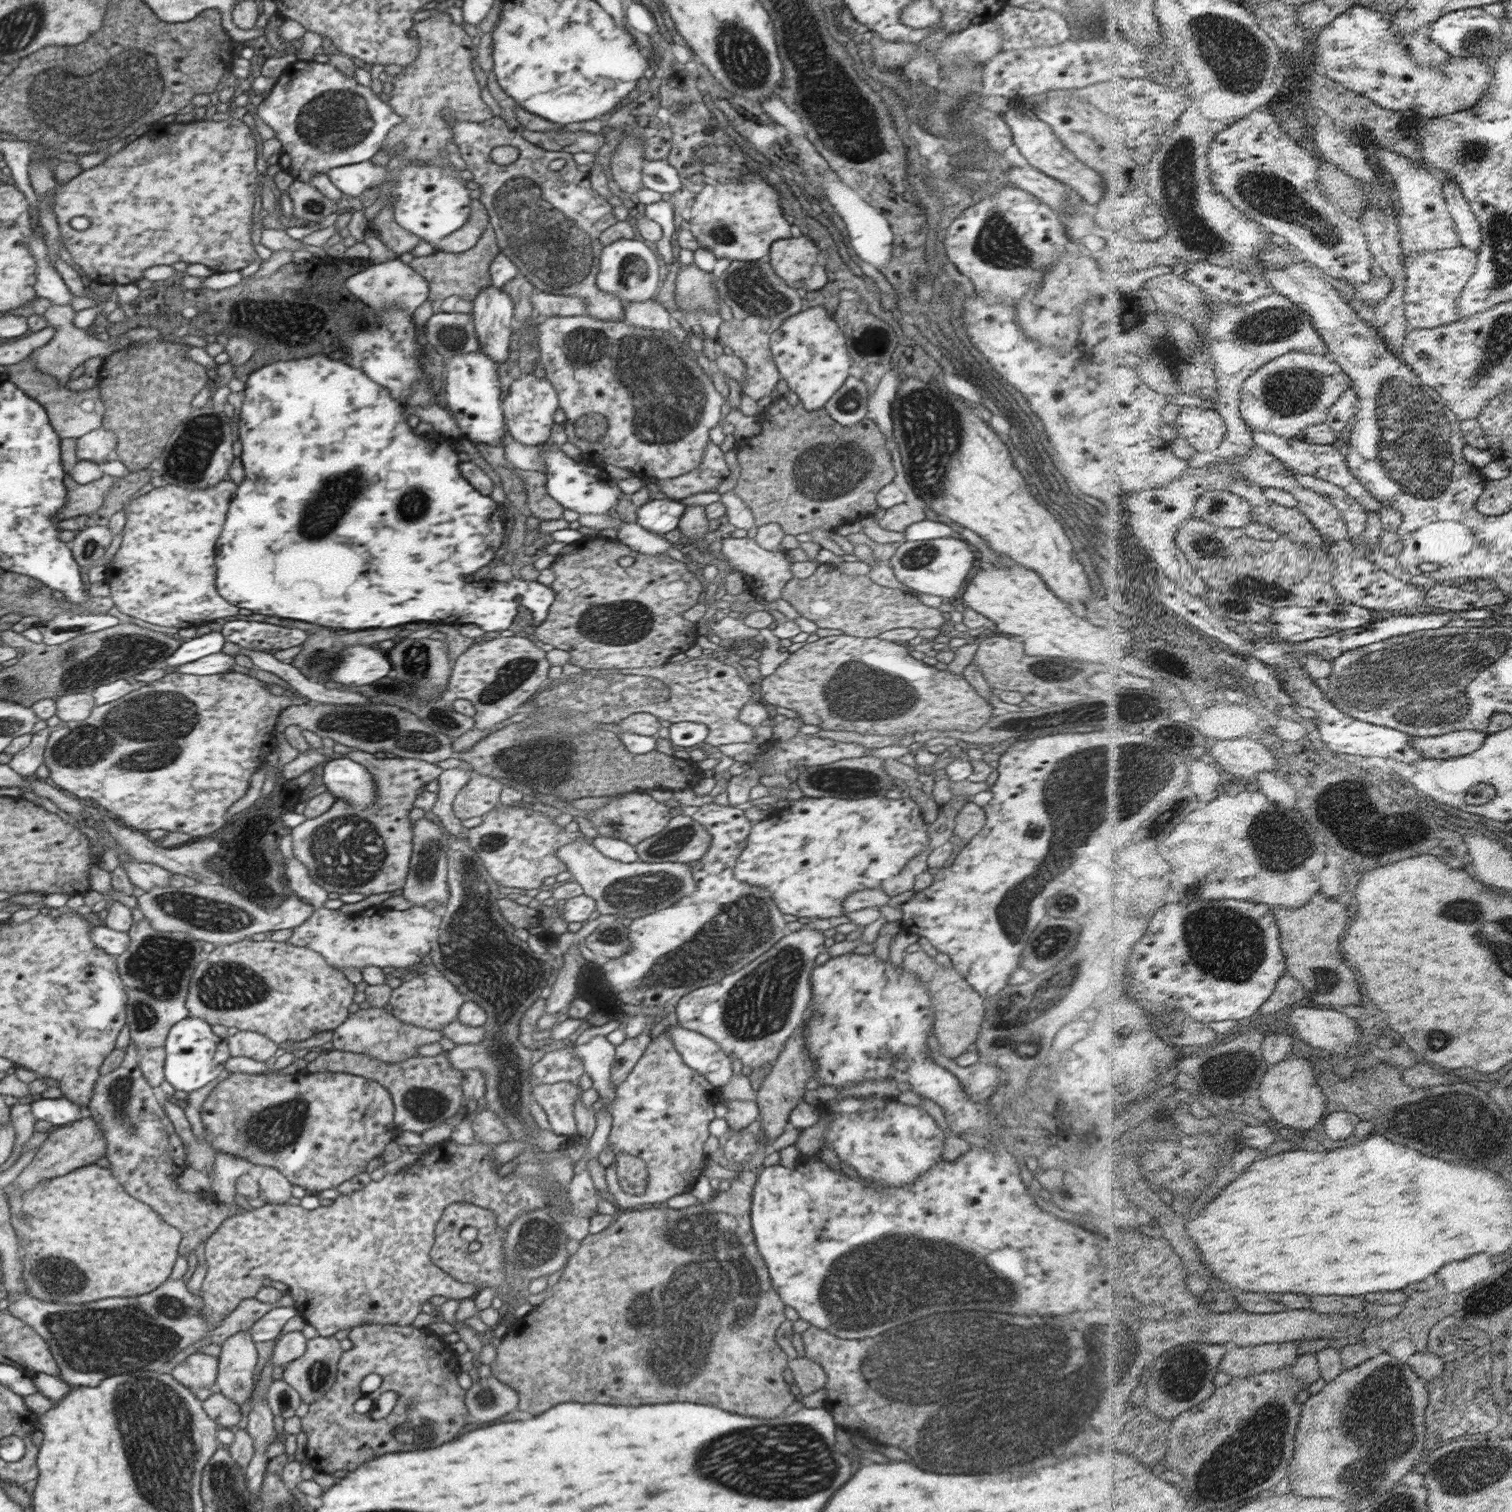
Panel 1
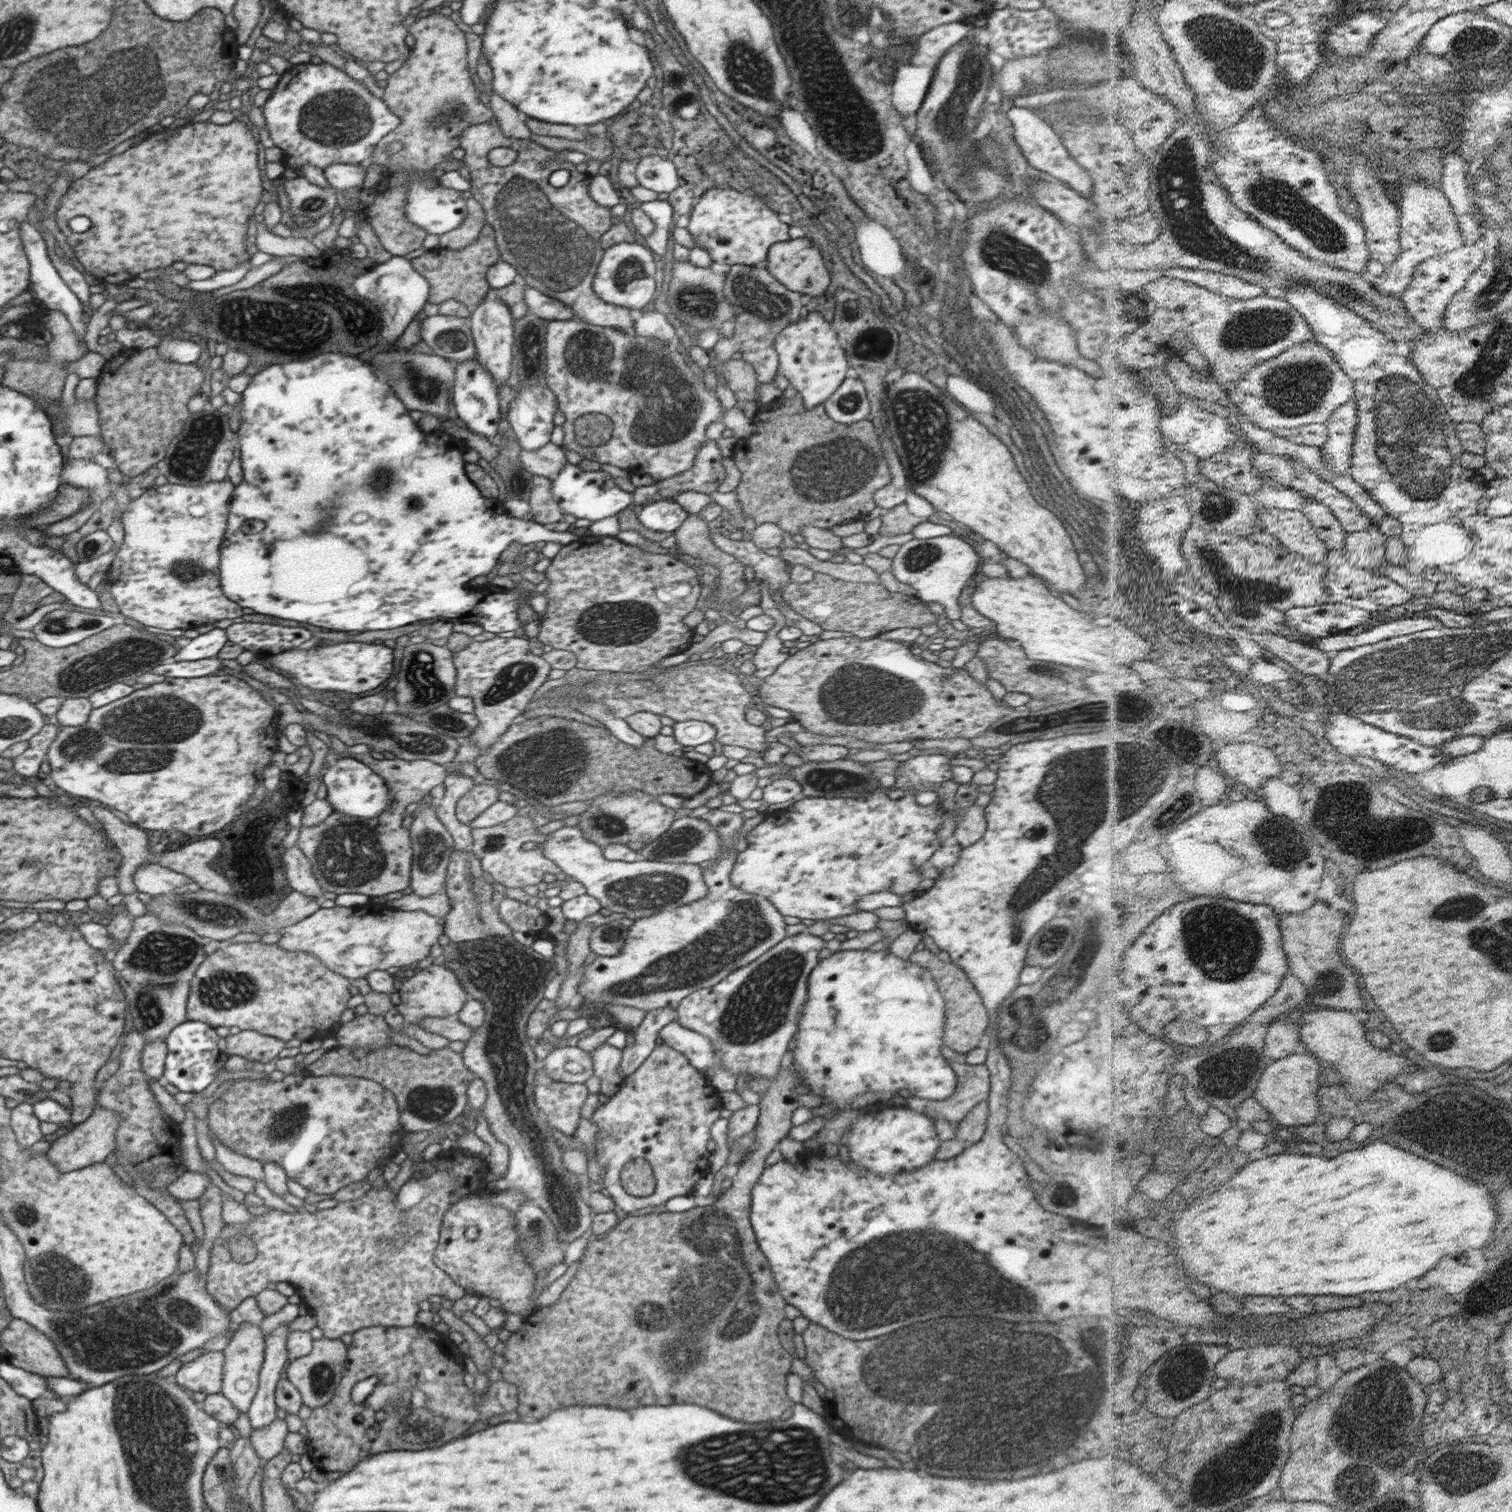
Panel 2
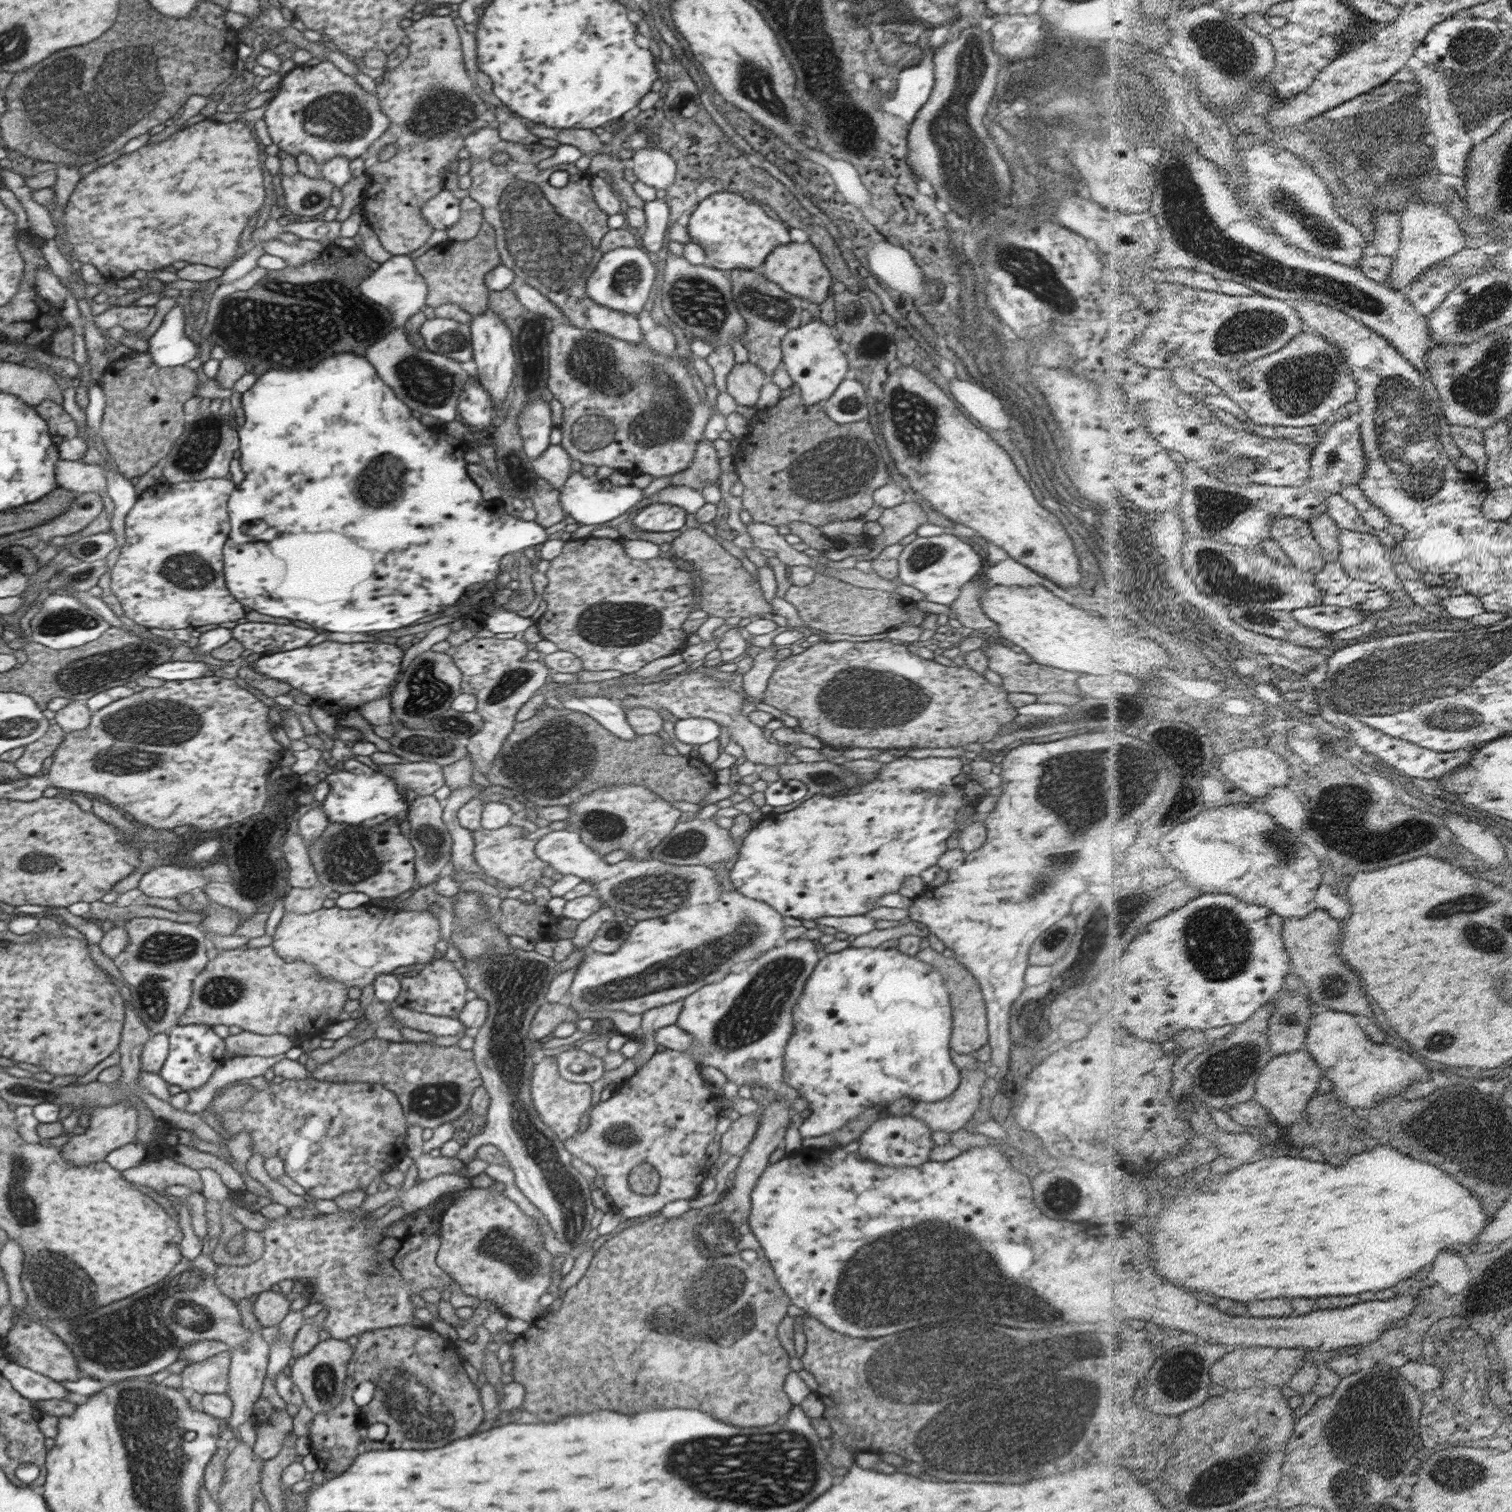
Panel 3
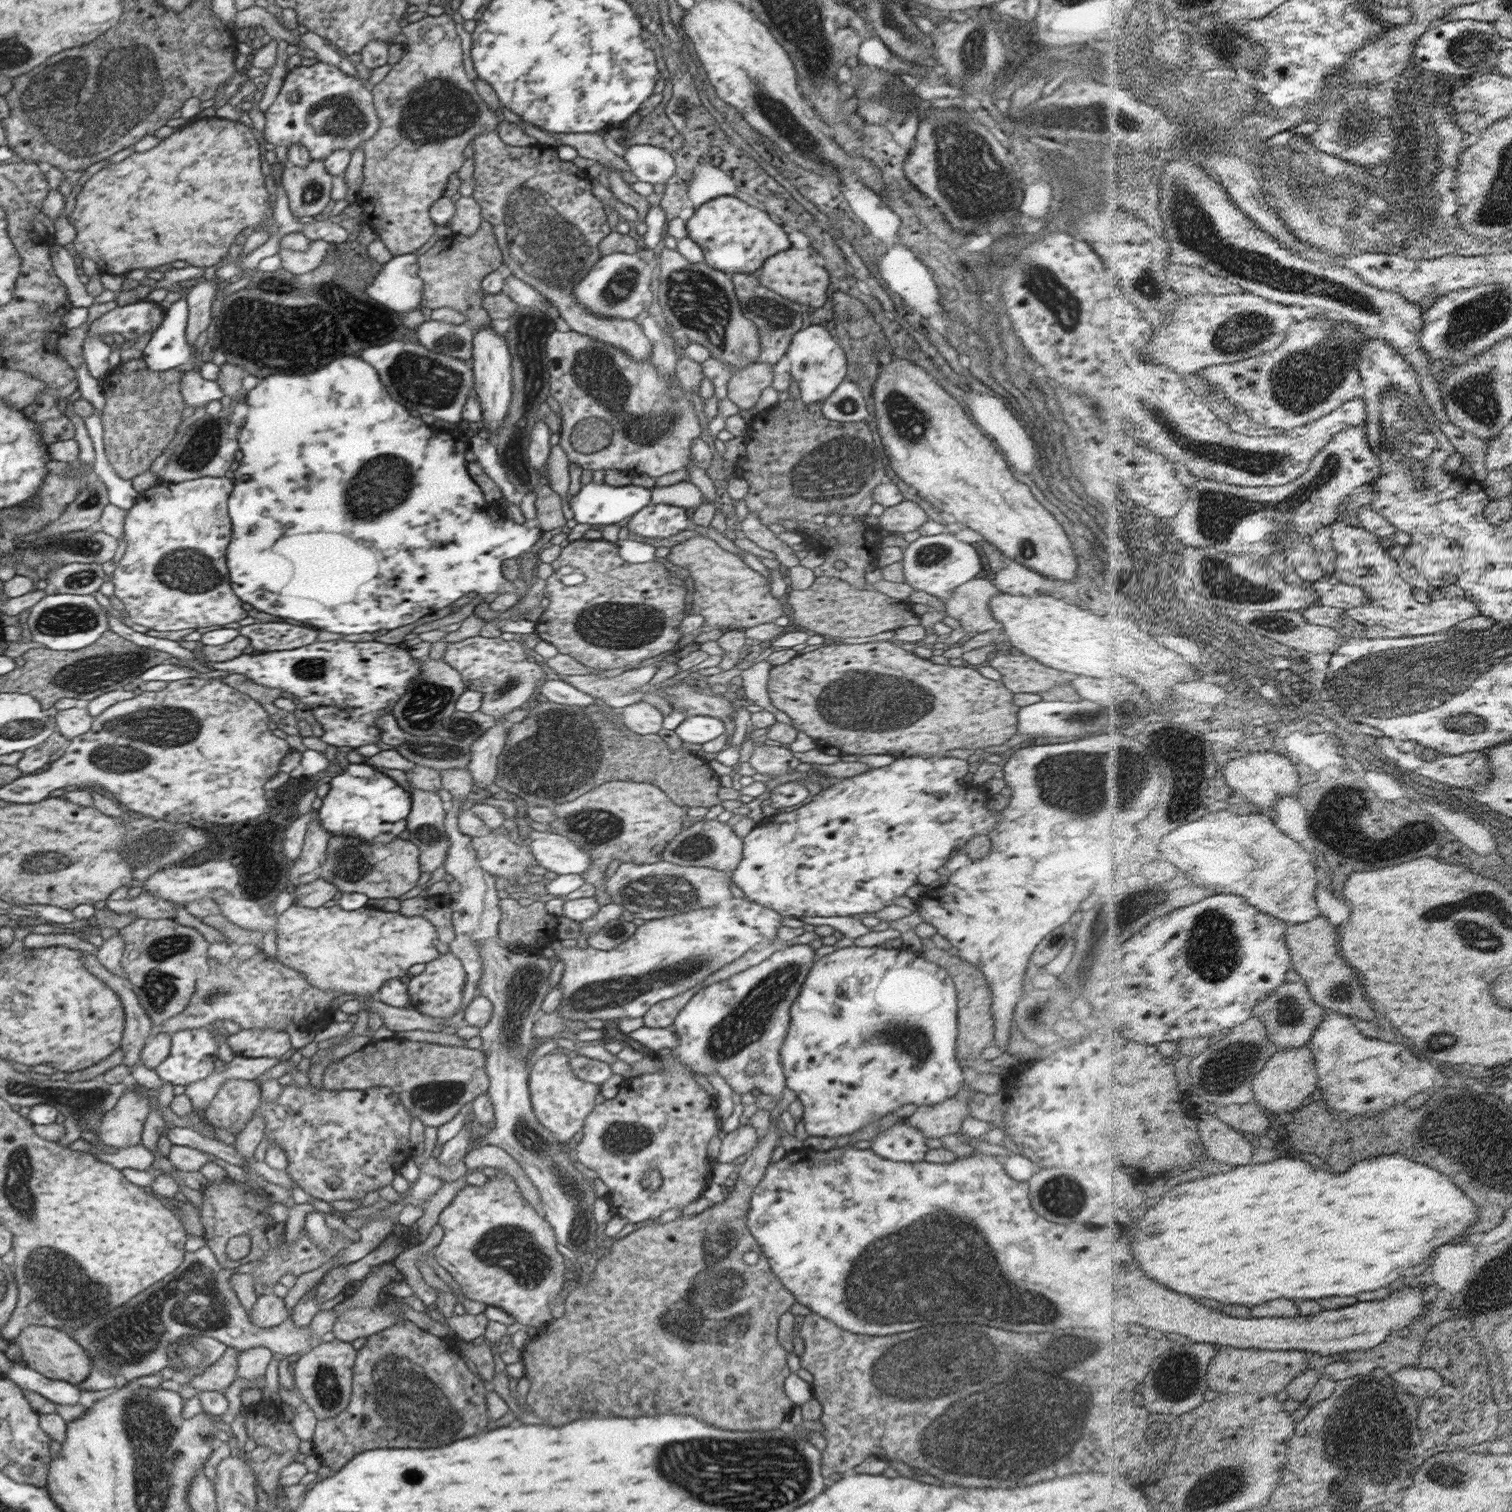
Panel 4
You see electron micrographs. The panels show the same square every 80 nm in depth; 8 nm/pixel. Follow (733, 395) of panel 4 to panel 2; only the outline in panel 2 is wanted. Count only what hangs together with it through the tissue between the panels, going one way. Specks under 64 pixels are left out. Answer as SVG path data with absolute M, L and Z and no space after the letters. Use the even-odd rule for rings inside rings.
M730 359L724 363L722 374L727 380L727 388L734 393L738 401L754 401L754 393L759 378L751 364L744 359Z

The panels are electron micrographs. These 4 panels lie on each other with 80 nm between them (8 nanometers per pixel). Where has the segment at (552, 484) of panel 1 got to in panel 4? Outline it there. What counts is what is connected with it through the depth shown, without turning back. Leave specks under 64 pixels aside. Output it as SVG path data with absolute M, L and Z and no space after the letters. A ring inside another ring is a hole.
M604 483L582 485L580 491L568 498L565 507L568 516L580 524L616 524L628 516L634 516L651 502L651 489L630 484L628 486L610 486Z

